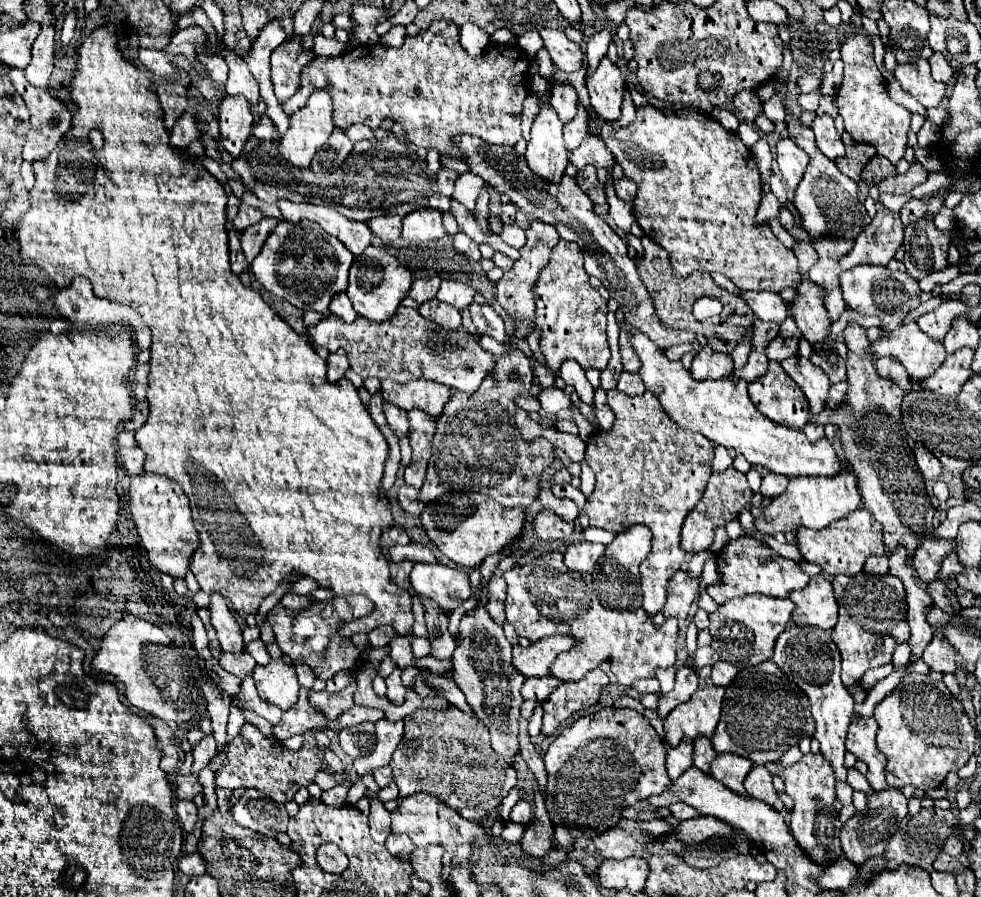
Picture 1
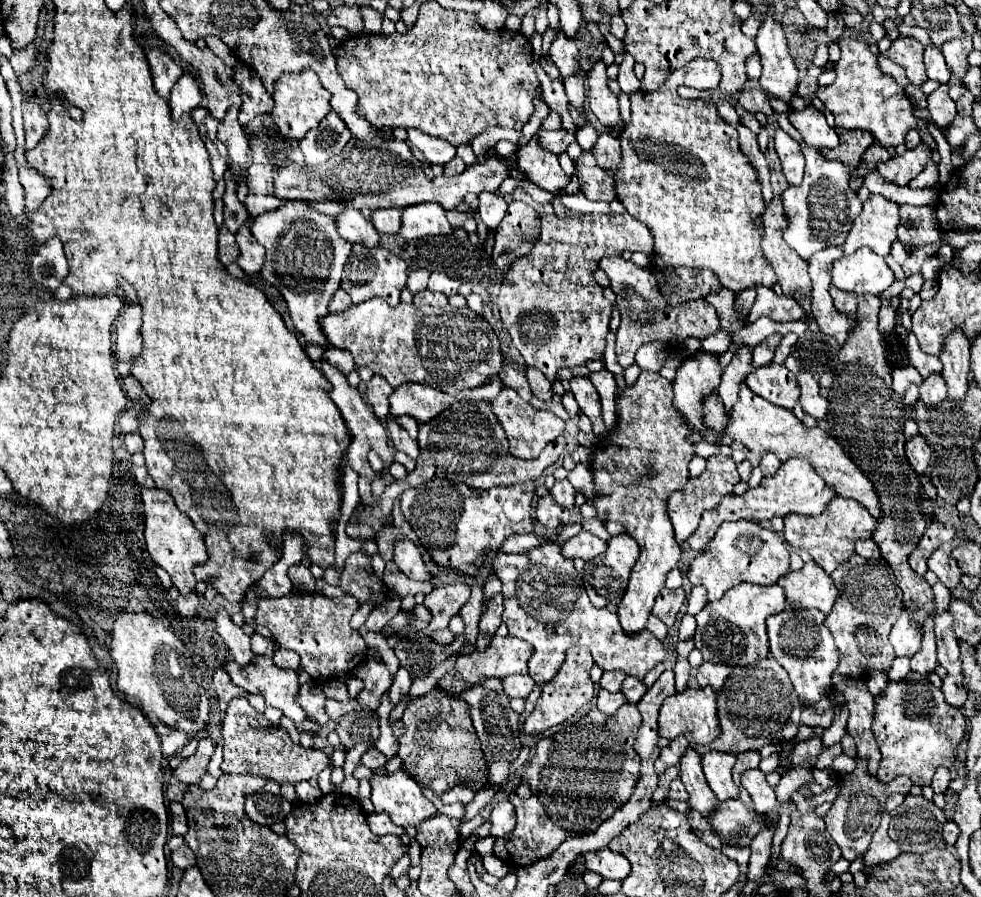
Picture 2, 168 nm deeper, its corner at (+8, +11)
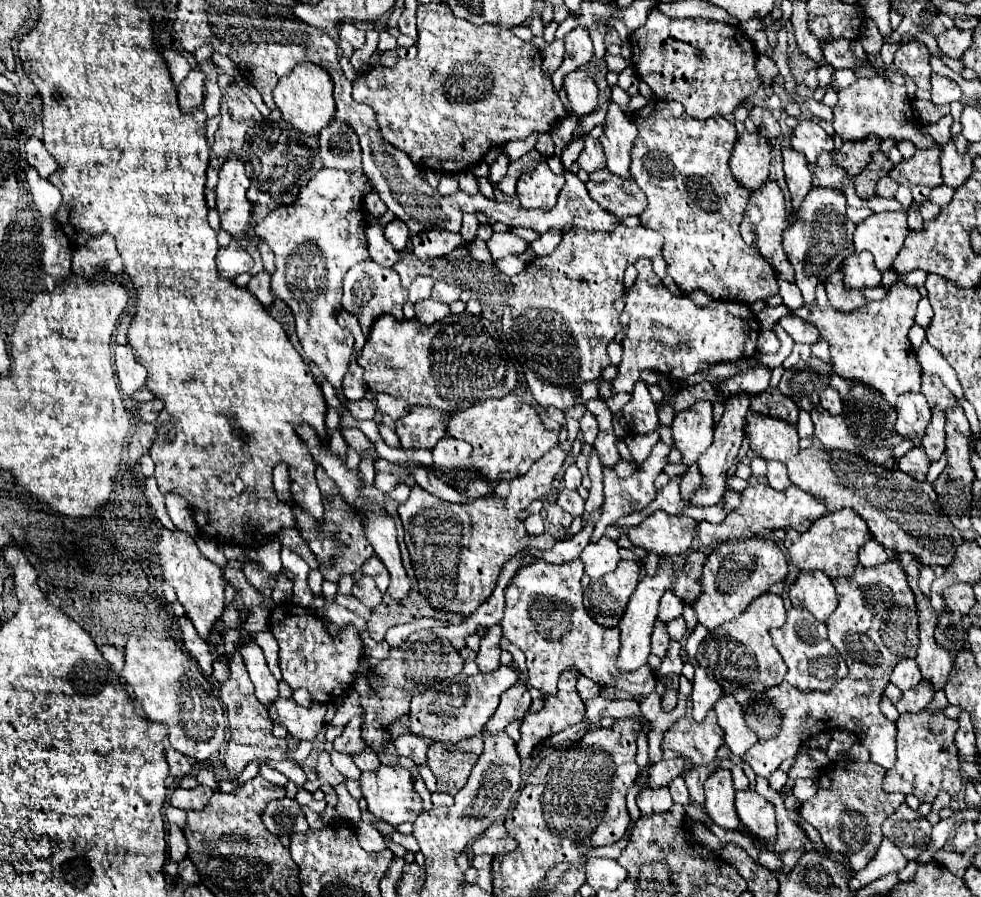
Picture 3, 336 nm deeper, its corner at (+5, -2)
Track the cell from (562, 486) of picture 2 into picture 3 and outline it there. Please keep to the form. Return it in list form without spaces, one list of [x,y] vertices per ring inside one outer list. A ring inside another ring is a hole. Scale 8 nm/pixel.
[[[564,488],[564,490],[558,494],[556,502],[558,502],[560,508],[564,508],[564,510],[566,510],[568,514],[572,514],[572,516],[584,514],[584,500],[582,500],[582,496],[580,496],[576,490]]]

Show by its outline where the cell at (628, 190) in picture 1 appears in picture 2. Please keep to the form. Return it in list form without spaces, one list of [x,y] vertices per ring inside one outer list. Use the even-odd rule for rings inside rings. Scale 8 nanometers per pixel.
[[[603,131],[599,135],[599,139],[595,141],[595,145],[593,145],[591,151],[593,151],[597,163],[603,169],[611,169],[611,171],[617,169],[617,165],[621,161],[621,145],[619,145],[617,137],[613,137],[607,131]]]

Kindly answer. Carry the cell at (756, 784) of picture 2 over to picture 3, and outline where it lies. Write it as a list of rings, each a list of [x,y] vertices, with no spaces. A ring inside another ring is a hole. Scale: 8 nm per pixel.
[[[738,790],[736,792],[736,812],[738,812],[742,826],[746,826],[746,830],[750,830],[750,834],[758,834],[758,838],[762,838],[766,842],[770,842],[770,838],[774,838],[774,834],[776,834],[774,804],[768,802],[766,798],[762,798],[758,792]]]

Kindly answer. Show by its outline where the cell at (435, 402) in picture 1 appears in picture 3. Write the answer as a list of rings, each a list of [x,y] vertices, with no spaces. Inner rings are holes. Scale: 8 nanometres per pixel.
[[[414,406],[410,412],[396,420],[396,434],[404,450],[408,448],[428,448],[432,450],[436,442],[446,436],[448,414],[438,408]]]

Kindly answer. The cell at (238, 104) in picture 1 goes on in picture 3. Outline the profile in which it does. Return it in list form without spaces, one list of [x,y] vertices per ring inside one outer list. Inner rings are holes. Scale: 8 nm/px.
[[[230,154],[230,158],[220,166],[220,182],[216,186],[216,200],[220,212],[220,224],[234,238],[246,236],[248,222],[252,214],[252,204],[246,200],[246,190],[250,180],[244,172],[244,162]]]

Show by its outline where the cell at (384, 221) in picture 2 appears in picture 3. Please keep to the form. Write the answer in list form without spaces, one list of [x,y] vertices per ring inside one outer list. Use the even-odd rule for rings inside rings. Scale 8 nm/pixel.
[[[394,218],[392,222],[388,222],[386,228],[384,228],[384,234],[386,234],[386,240],[390,240],[390,244],[394,246],[394,250],[400,252],[400,250],[404,250],[408,246],[410,234],[408,234],[408,228],[406,228],[406,224],[402,220]]]

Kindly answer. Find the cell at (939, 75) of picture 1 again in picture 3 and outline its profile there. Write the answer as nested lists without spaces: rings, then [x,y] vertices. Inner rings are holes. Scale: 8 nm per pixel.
[[[932,74],[932,102],[934,104],[950,104],[950,102],[960,100],[960,96],[962,96],[962,90],[952,78]]]

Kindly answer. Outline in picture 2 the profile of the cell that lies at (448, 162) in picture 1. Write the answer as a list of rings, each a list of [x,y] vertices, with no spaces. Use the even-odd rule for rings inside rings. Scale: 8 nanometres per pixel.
[[[463,144],[456,147],[456,156],[463,159],[467,166],[470,166],[477,161],[476,155],[474,154],[470,144]]]

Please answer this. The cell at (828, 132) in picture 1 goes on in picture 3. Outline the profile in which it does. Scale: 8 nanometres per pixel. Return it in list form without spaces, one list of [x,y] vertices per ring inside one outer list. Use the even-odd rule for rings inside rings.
[[[802,120],[792,132],[792,148],[802,152],[808,162],[816,162],[822,152],[834,150],[832,136],[812,120]]]

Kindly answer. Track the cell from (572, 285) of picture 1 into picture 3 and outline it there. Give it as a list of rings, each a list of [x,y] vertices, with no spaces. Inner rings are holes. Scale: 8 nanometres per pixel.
[[[618,224],[612,232],[578,230],[564,232],[558,248],[548,256],[536,256],[520,274],[512,280],[514,296],[502,314],[502,332],[510,344],[510,352],[524,370],[526,384],[540,406],[556,406],[560,410],[576,404],[576,390],[584,382],[598,380],[602,370],[610,364],[606,346],[616,338],[620,330],[618,312],[612,302],[622,296],[624,270],[636,264],[640,258],[654,258],[662,252],[662,236],[644,226],[626,228]]]

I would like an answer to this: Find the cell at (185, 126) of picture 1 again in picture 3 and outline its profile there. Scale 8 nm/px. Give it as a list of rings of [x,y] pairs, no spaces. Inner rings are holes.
[[[190,70],[182,86],[178,86],[178,104],[182,114],[192,114],[200,110],[204,102],[204,74],[200,70]]]

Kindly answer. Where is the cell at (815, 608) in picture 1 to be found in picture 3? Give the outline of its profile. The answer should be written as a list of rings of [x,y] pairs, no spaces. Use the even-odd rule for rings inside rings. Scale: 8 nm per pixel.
[[[818,570],[798,572],[798,578],[792,584],[788,596],[794,608],[804,608],[812,612],[814,618],[820,622],[826,622],[826,618],[838,606],[832,580]]]

